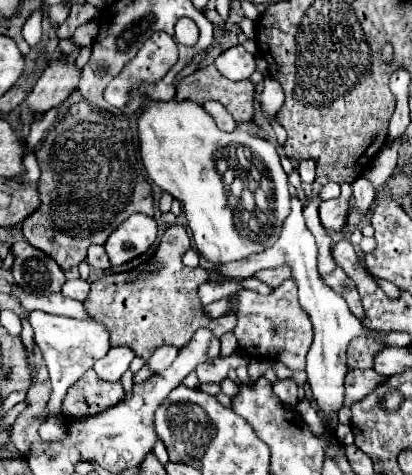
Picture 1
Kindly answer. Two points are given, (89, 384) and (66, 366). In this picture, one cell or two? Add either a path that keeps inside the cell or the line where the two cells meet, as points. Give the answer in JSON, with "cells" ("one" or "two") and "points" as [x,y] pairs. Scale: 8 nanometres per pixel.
{"cells":"two","points":[[62,415],[63,400],[65,399],[67,390],[79,378],[81,378],[81,376],[84,376],[85,372],[88,372],[90,369],[92,369]]}

